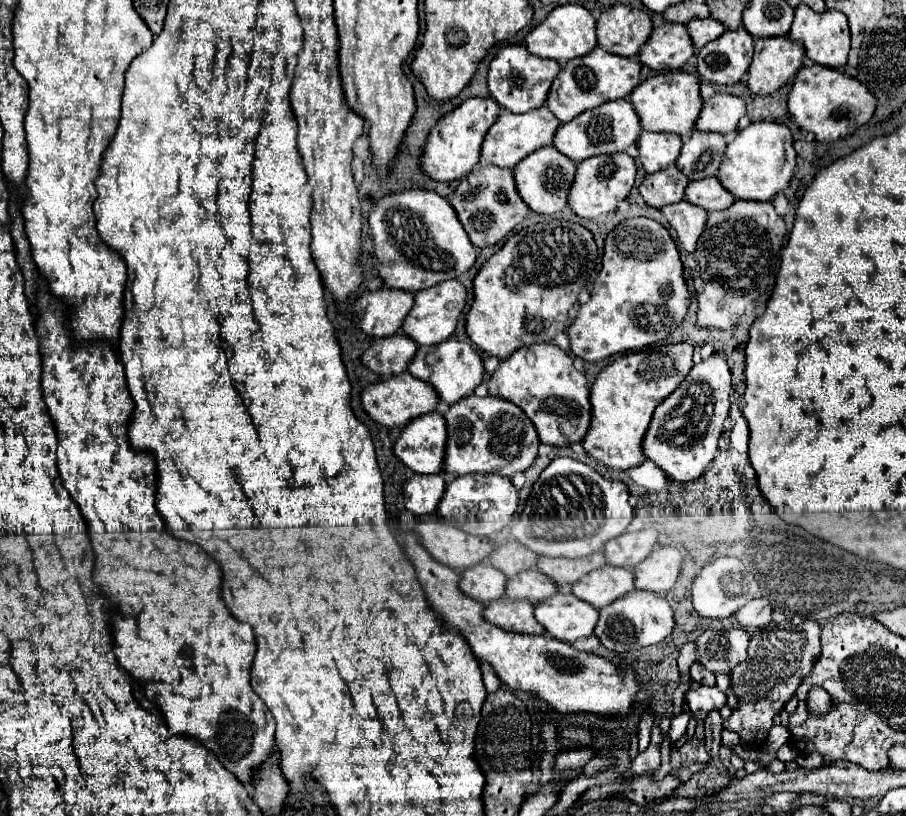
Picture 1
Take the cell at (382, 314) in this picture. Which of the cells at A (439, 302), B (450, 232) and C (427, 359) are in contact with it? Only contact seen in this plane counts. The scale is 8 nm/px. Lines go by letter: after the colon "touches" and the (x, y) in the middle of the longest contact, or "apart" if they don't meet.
A: touches (408, 312)
B: touches (399, 289)
C: apart

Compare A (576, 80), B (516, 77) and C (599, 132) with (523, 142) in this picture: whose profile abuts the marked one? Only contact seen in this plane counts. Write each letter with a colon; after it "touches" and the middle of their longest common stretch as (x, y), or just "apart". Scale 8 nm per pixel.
A: touches (553, 113)
B: touches (522, 112)
C: touches (555, 133)

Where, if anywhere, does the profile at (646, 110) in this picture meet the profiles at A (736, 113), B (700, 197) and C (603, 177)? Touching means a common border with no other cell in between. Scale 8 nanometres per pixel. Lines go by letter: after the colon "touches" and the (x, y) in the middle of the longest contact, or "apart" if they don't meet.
A: touches (698, 115)
B: apart
C: apart

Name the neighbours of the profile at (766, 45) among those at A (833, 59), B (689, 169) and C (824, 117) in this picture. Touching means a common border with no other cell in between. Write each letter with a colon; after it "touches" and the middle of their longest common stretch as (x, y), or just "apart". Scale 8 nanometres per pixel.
A: touches (799, 42)
B: apart
C: touches (796, 74)

